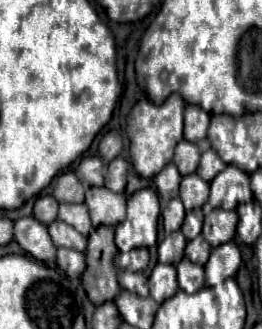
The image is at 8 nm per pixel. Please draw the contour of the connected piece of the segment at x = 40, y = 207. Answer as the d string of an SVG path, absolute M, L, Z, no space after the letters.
M52 195L38 197L38 201L34 203L34 217L40 223L48 225L48 223L52 223L56 219L56 215L58 215L58 201Z

